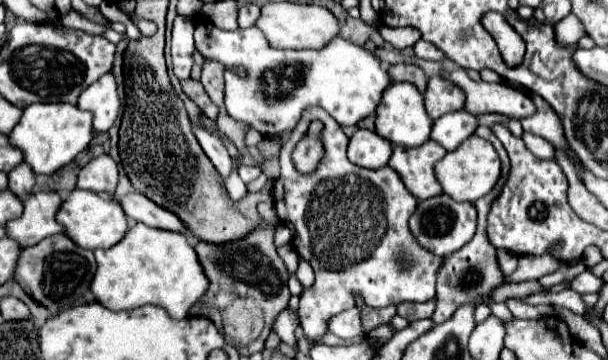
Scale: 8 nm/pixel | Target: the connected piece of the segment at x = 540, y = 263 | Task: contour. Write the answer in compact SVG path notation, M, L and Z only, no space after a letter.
M545 252L542 256L519 256L517 269L505 277L505 282L518 283L538 280L538 278L556 271L558 267L559 261L552 257L549 252Z

